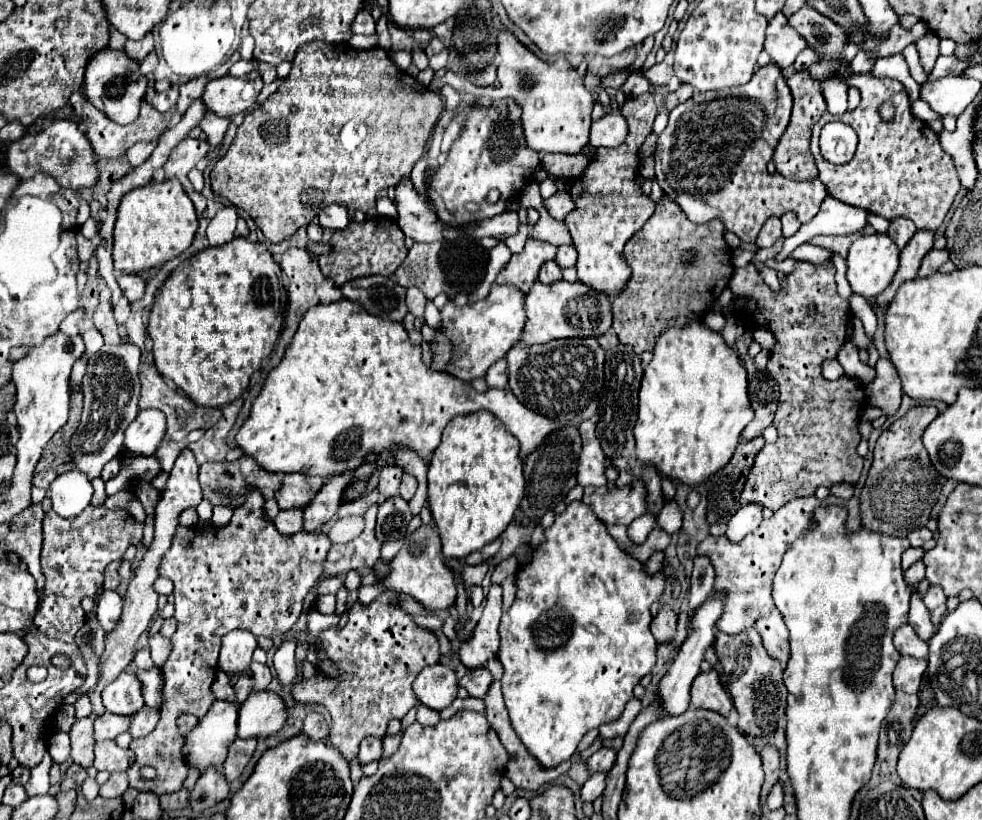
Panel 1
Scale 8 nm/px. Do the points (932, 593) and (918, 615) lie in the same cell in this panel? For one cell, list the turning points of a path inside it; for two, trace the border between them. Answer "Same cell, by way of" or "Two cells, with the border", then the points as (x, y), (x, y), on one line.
Two cells, with the border (923, 599), (925, 606), (927, 606), (930, 612), (930, 621), (934, 624), (934, 627), (937, 629)

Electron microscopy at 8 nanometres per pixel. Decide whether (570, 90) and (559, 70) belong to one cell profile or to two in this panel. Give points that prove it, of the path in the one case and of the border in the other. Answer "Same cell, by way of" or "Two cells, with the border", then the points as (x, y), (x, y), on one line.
Same cell, by way of (562, 80)

